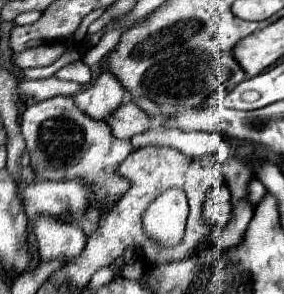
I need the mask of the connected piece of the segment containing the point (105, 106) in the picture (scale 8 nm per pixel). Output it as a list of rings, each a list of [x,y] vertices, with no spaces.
[[[103,71],[93,87],[75,95],[75,103],[89,117],[103,121],[111,115],[111,111],[115,111],[121,105],[123,91],[125,89],[121,87],[121,81],[113,73]]]

